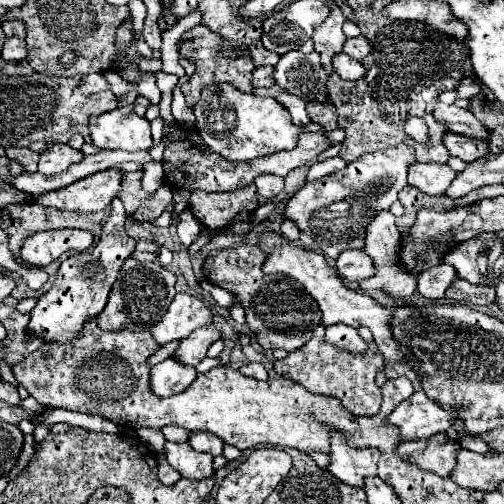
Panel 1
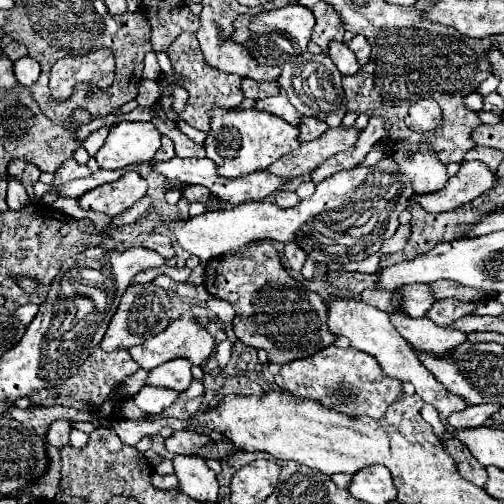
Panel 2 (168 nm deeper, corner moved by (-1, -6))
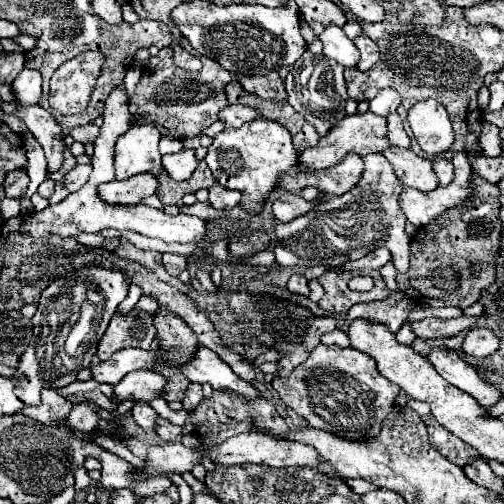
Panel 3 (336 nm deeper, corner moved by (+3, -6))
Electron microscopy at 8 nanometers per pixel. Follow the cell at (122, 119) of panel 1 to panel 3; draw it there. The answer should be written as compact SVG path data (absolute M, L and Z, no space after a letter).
M133 124L123 136L119 136L119 140L115 144L115 178L125 180L135 174L159 168L161 166L161 154L157 150L159 138L161 138L161 134L155 126L141 126L141 124L139 126Z

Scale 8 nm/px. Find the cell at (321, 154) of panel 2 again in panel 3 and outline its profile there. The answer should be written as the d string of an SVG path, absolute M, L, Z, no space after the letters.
M373 112L353 114L353 116L345 116L343 120L339 120L335 128L331 128L331 132L327 132L327 136L323 136L315 148L303 150L297 158L297 168L299 170L305 170L305 168L321 170L321 168L329 168L337 164L347 152L357 152L359 156L365 156L371 152L383 152L387 146L389 146L389 140L387 140L387 120L385 118L375 116Z

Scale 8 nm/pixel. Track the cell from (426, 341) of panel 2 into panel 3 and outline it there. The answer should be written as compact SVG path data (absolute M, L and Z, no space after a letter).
M433 348L427 354L427 360L435 366L435 370L459 390L471 394L483 408L489 408L497 400L501 400L499 390L489 386L471 364L467 364L459 352L449 348Z

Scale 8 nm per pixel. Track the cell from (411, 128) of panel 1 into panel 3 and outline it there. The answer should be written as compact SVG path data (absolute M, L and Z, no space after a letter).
M397 146L387 148L387 152L383 152L383 156L391 162L395 174L403 186L411 186L421 192L429 192L429 190L437 188L439 180L437 180L431 160L421 158L421 156L413 154L411 150L397 148Z

